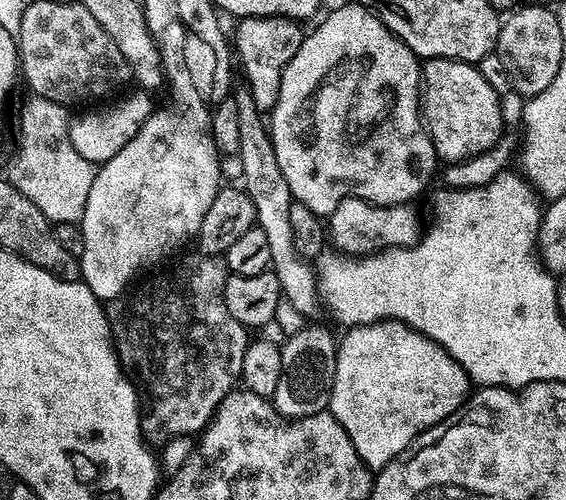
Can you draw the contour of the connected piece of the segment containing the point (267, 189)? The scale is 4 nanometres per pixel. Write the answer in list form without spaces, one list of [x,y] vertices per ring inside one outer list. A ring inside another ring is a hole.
[[[235,89],[232,97],[236,100],[238,108],[238,119],[240,120],[240,148],[236,157],[242,162],[240,177],[243,178],[244,189],[250,195],[250,199],[256,204],[256,212],[258,220],[256,225],[264,232],[264,236],[268,236],[268,246],[272,248],[272,260],[270,265],[272,273],[278,277],[282,285],[282,297],[287,303],[291,302],[298,310],[306,310],[313,302],[316,302],[316,274],[313,269],[310,270],[307,263],[299,257],[294,245],[292,244],[292,226],[290,224],[290,207],[292,199],[290,189],[288,188],[288,180],[284,178],[284,172],[278,163],[278,156],[274,151],[274,140],[270,136],[270,128],[267,119],[264,117],[263,111],[259,110],[257,103],[254,102],[254,95],[249,89]]]

